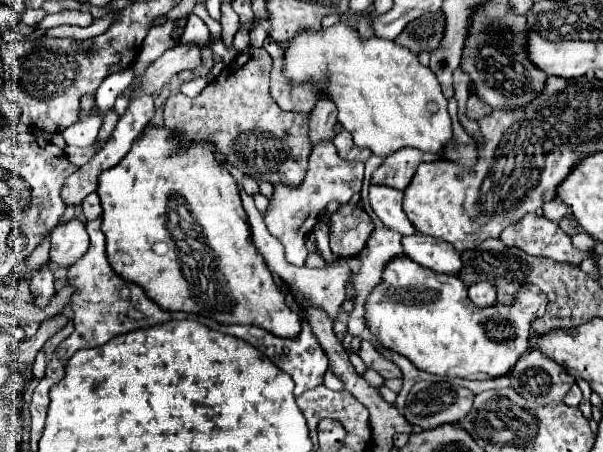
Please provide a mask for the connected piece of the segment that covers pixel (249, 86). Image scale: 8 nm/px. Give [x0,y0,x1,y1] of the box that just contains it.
[163,47,311,187]

